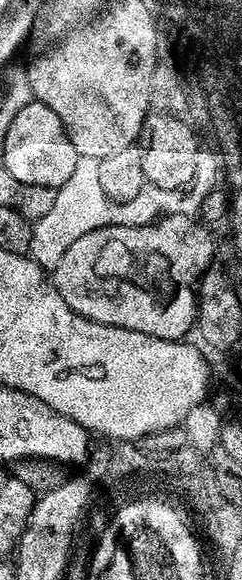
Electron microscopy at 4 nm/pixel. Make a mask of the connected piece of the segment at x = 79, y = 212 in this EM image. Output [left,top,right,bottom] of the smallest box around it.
[30,149,222,271]

